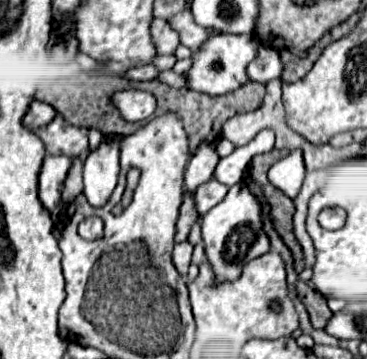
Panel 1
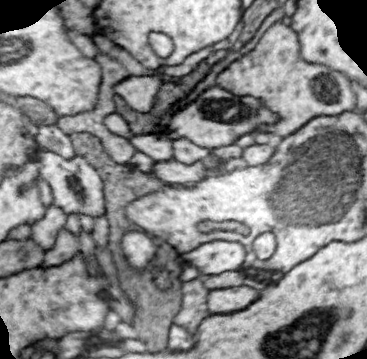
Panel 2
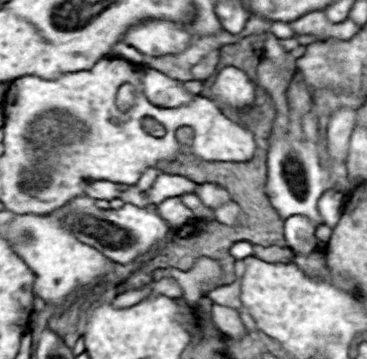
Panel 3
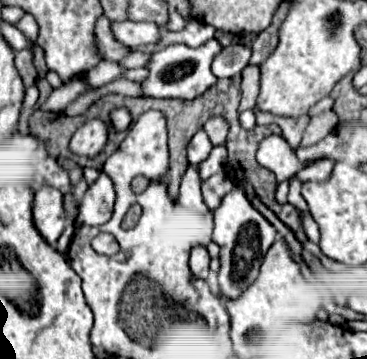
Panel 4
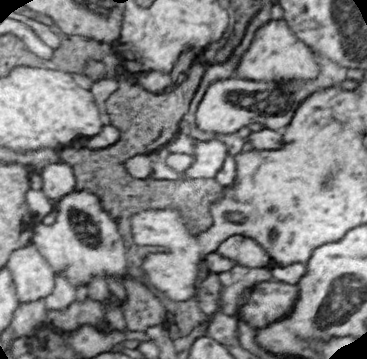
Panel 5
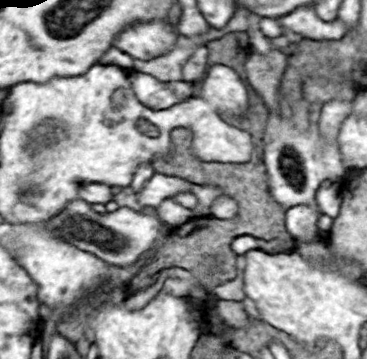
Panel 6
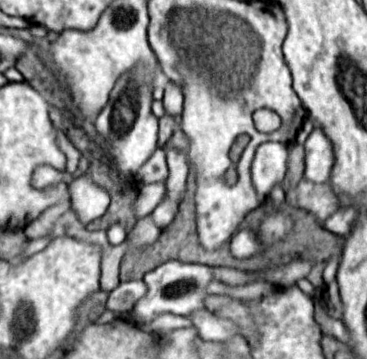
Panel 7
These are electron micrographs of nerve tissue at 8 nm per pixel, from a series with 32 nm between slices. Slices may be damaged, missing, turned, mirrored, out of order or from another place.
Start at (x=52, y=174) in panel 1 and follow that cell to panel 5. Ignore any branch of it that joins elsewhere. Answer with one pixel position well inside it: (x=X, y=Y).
(x=271, y=300)

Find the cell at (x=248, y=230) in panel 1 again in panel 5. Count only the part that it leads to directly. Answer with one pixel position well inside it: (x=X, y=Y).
(x=230, y=104)

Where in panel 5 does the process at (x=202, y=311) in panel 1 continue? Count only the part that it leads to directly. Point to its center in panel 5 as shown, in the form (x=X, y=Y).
(x=276, y=53)

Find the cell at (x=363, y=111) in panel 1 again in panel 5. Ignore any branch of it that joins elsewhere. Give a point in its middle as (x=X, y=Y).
(x=30, y=109)

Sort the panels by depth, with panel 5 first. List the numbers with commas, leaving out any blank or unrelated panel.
5, 6, 3, 4, 7, 2, 1

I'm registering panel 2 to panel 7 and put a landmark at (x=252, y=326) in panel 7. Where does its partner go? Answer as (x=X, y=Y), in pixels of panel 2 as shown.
(x=53, y=269)

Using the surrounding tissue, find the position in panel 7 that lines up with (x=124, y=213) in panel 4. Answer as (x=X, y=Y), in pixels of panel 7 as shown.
(x=245, y=150)

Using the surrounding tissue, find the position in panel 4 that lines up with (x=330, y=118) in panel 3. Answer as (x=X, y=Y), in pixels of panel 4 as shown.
(x=117, y=42)

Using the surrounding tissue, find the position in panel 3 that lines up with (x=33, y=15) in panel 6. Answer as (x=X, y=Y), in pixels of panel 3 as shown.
(x=39, y=8)

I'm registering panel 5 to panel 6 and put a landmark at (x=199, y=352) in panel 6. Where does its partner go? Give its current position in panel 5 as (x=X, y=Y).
(x=114, y=21)

